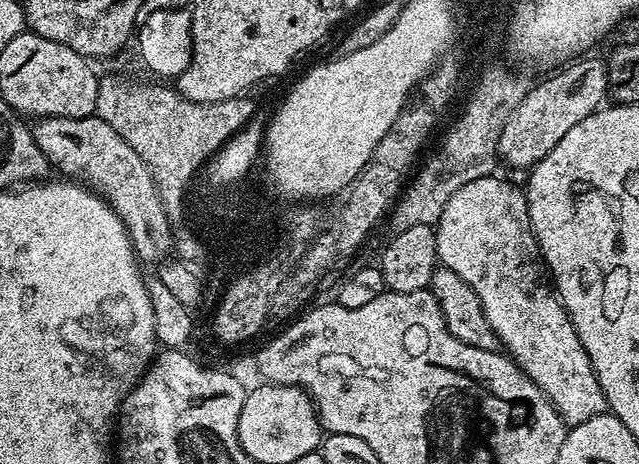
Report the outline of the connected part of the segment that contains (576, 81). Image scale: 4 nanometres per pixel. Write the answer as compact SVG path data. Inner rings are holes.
M578 58L562 66L558 75L549 75L542 83L534 82L530 86L527 97L515 105L515 113L511 113L507 125L503 125L497 150L504 162L506 159L513 167L533 168L547 157L547 153L551 153L551 149L555 149L555 145L559 145L559 141L563 141L567 129L575 129L579 121L592 115L606 102L609 89L606 60L589 58Z

